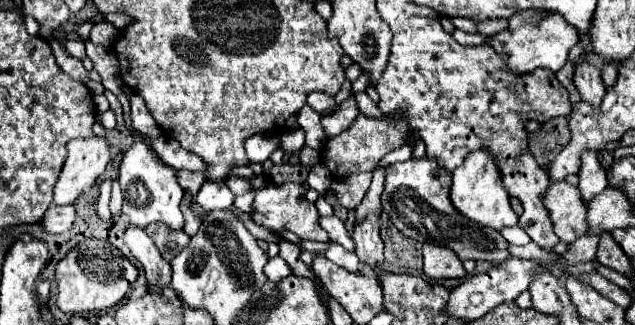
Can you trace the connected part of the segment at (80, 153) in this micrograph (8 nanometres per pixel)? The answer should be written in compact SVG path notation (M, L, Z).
M90 135L84 139L74 139L66 147L68 157L54 187L56 205L74 203L88 187L98 181L110 163L110 145L106 137Z

